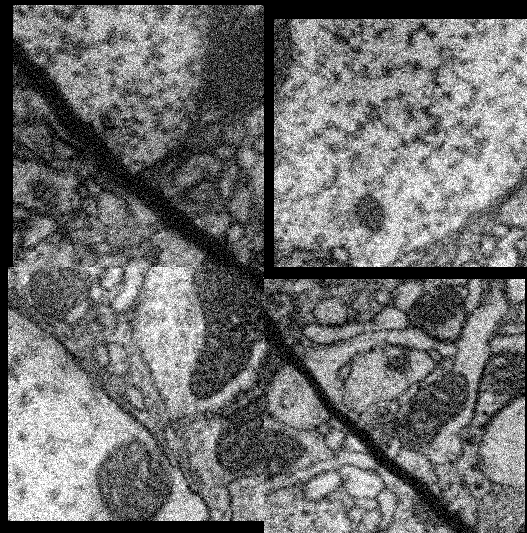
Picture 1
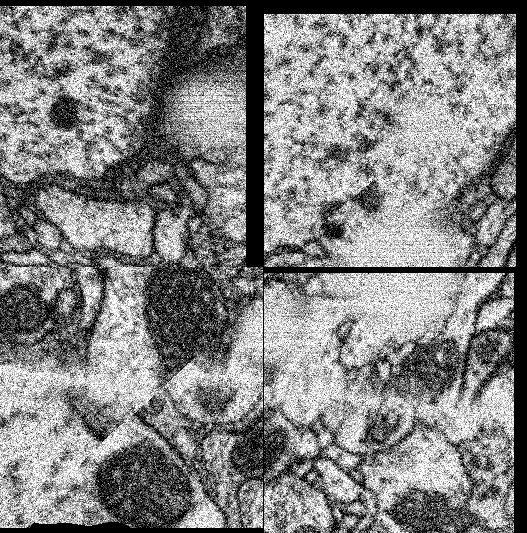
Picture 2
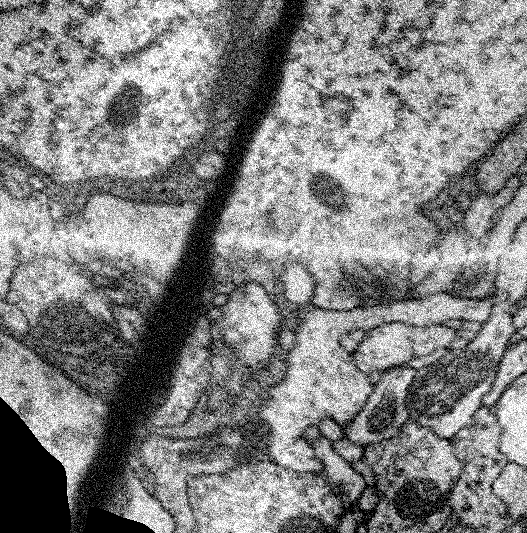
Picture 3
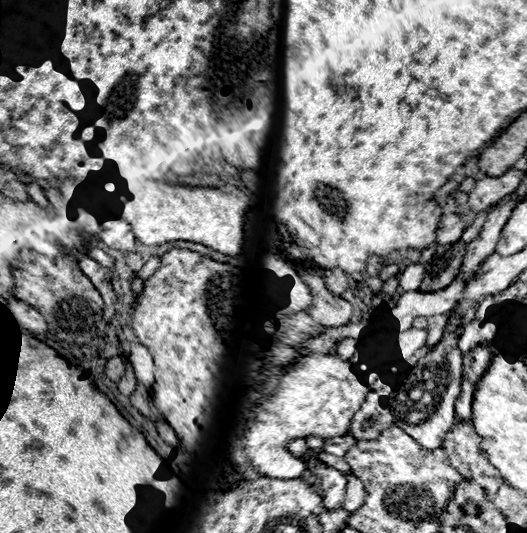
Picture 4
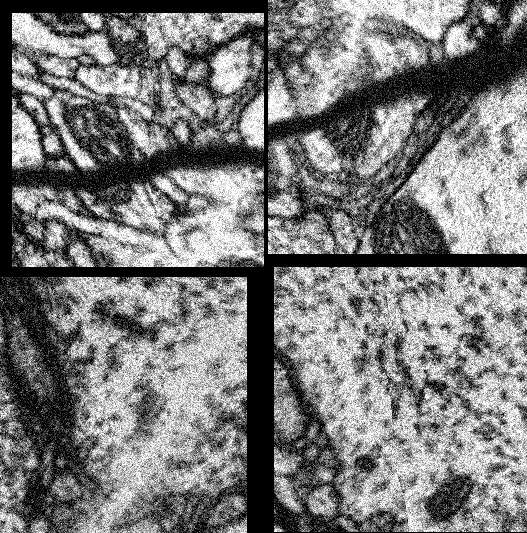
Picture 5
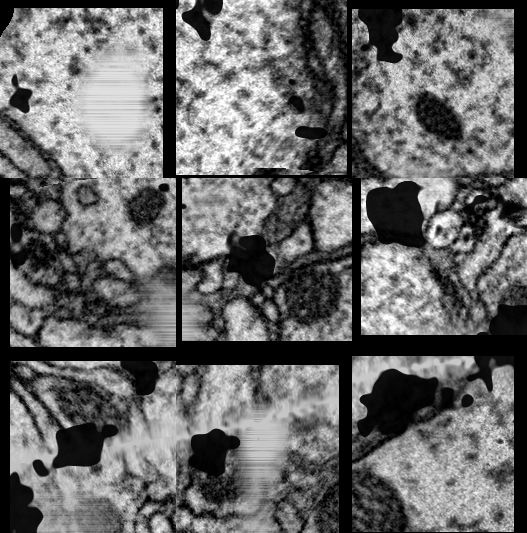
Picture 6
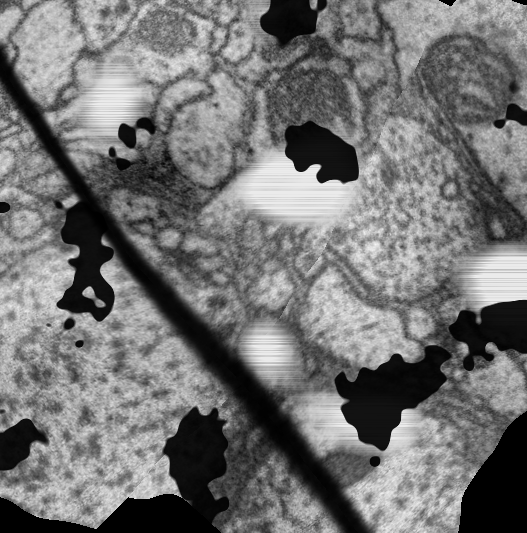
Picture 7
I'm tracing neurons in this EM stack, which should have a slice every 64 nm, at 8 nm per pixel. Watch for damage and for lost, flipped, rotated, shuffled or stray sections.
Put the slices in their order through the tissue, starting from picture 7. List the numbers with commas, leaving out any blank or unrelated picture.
7, 6, 5, 4, 3, 2, 1

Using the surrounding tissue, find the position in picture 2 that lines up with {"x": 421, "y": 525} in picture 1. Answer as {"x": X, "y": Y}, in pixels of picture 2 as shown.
{"x": 410, "y": 532}

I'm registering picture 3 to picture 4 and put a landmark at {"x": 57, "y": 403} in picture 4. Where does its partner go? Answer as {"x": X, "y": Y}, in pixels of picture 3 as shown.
{"x": 38, "y": 415}

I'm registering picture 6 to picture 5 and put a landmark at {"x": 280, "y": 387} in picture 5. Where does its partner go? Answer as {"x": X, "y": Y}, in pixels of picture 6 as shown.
{"x": 15, "y": 143}

